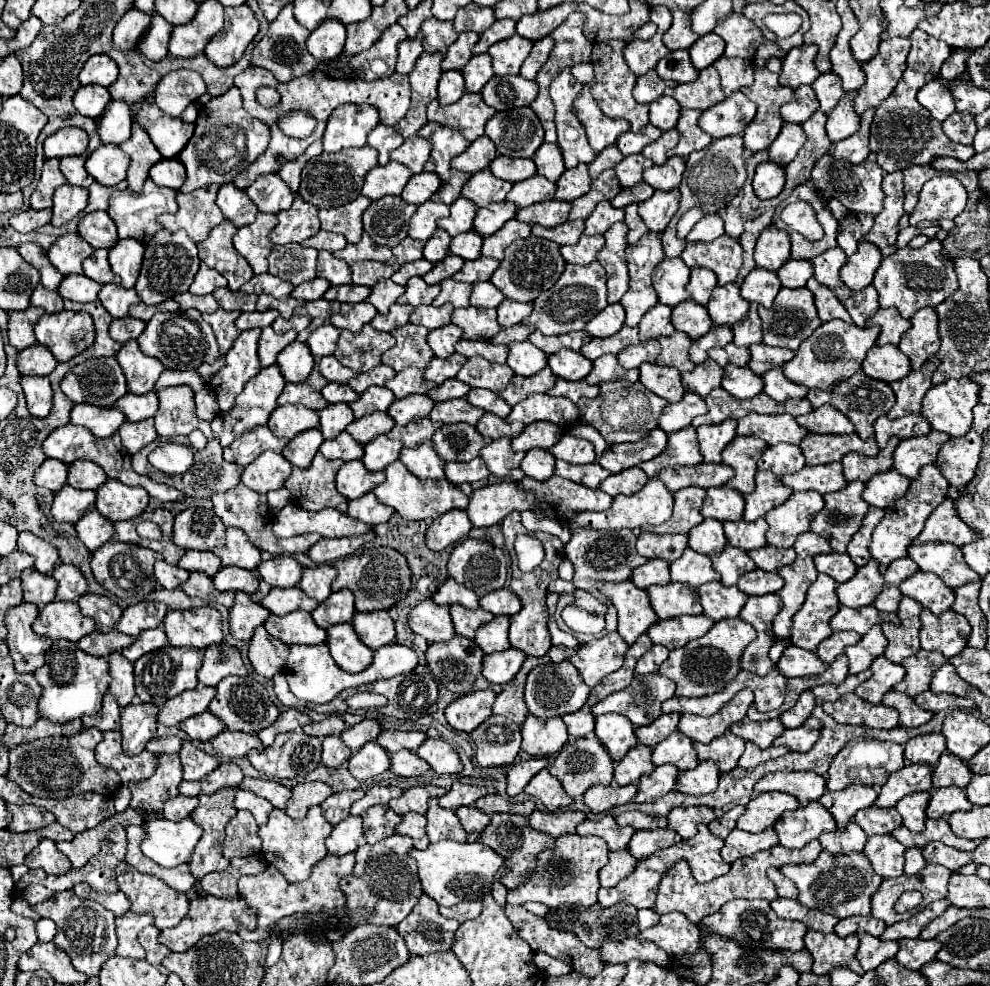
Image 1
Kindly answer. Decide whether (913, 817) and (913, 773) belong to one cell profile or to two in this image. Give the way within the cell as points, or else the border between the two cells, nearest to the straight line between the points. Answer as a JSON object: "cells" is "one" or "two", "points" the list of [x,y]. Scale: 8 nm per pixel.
{"cells":"two","points":[[896,807],[896,804],[906,796],[918,792],[930,792]]}

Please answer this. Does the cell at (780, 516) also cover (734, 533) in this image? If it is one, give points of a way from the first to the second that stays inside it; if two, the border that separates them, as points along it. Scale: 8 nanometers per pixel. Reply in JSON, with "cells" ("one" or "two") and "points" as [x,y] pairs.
{"cells":"two","points":[[764,517],[769,526],[768,533],[766,534],[767,545]]}

